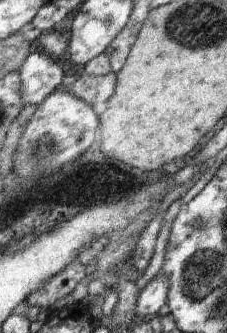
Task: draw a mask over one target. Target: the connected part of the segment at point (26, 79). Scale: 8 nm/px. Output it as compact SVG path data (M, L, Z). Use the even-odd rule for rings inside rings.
M30 53L18 70L21 79L22 107L37 105L66 83L62 62L47 57L45 53Z

